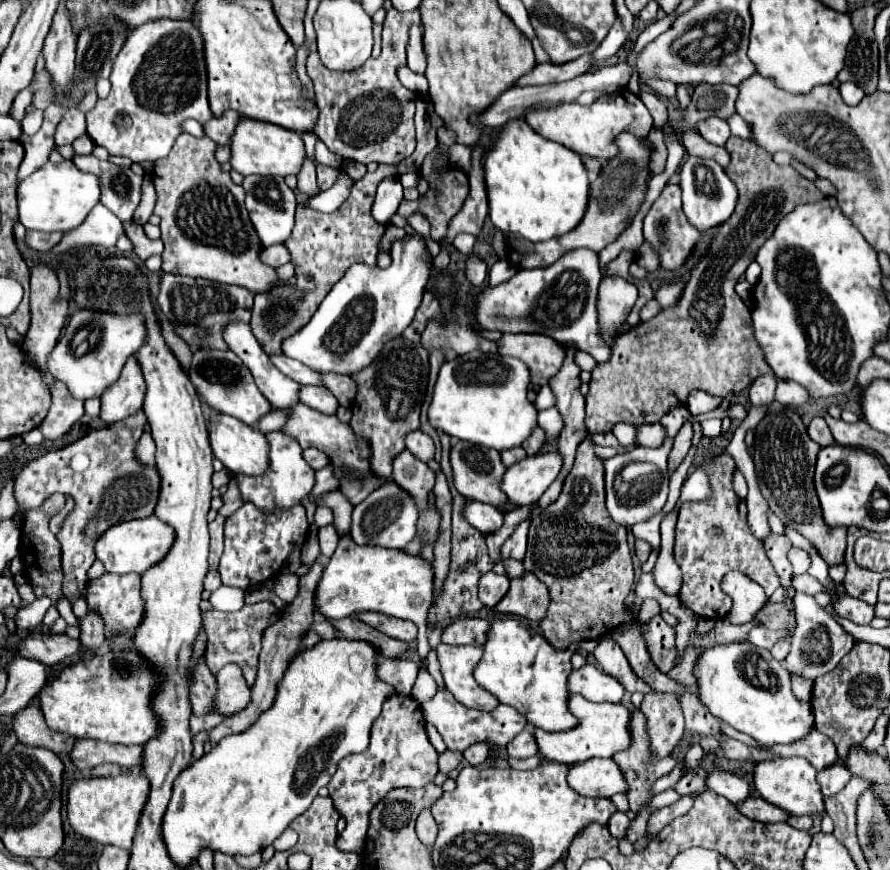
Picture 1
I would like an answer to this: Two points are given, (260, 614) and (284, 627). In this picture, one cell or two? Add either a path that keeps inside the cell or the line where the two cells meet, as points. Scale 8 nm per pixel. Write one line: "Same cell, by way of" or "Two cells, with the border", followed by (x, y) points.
Two cells, with the border (251, 686), (255, 683), (256, 675), (258, 674), (258, 659), (262, 650), (262, 637), (264, 631), (269, 626), (272, 626), (279, 619), (279, 613)

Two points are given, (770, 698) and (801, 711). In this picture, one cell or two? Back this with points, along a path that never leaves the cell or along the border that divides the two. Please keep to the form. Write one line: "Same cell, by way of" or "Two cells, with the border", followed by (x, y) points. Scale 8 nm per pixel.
Same cell, by way of (781, 715)

